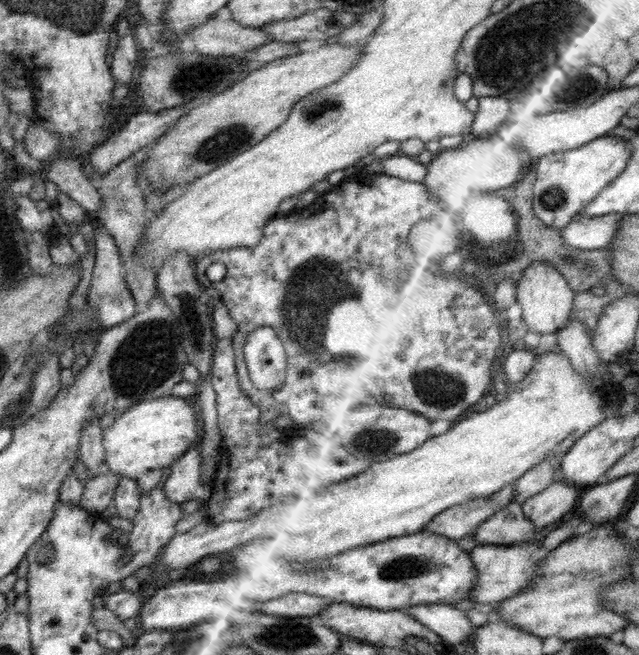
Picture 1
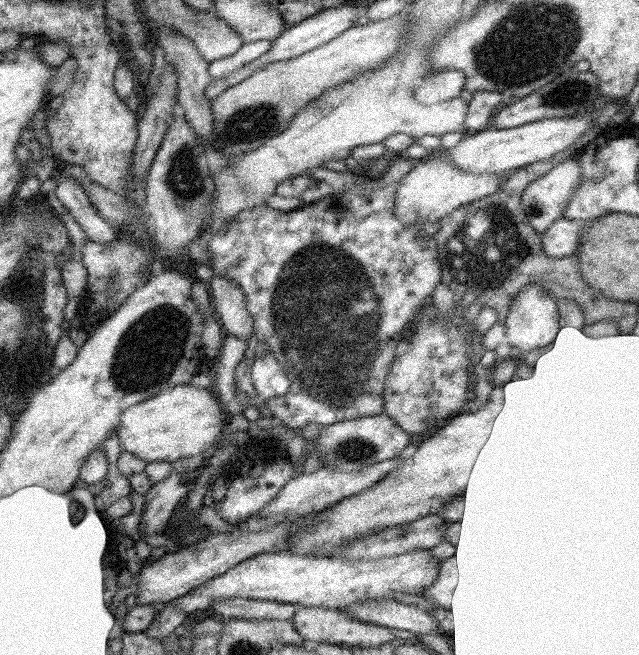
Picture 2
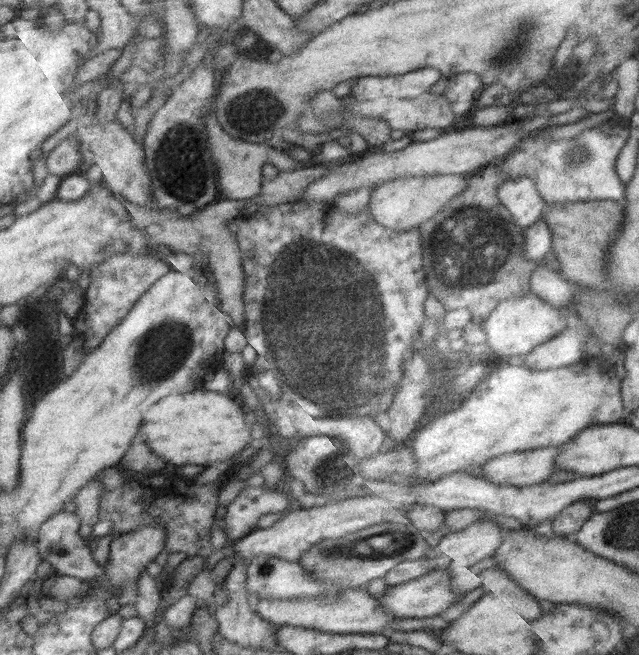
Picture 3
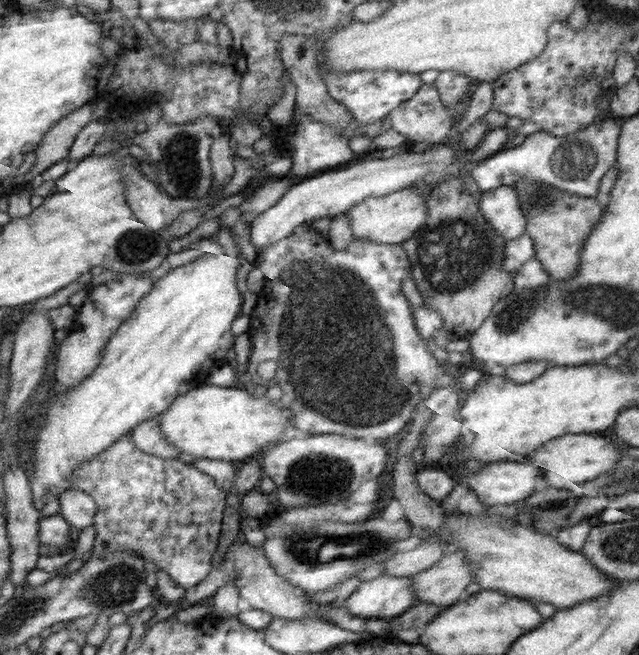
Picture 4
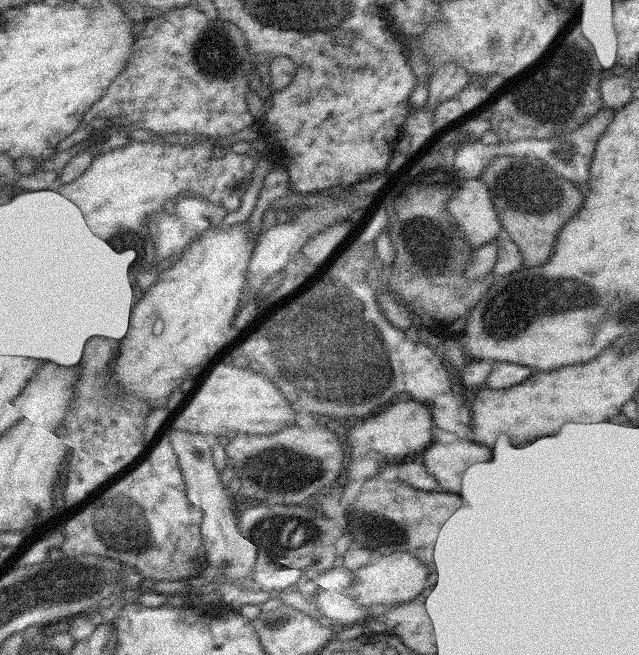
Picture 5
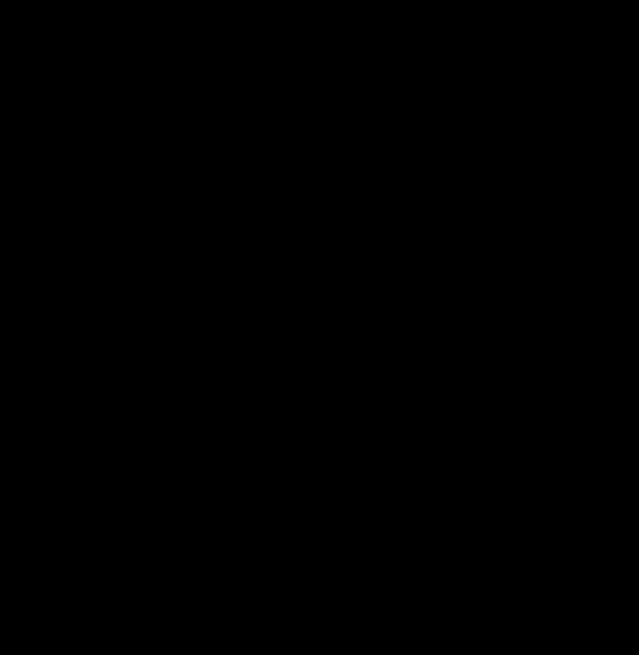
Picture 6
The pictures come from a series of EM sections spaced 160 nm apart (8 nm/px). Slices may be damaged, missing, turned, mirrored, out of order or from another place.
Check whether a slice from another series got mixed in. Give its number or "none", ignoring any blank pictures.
none

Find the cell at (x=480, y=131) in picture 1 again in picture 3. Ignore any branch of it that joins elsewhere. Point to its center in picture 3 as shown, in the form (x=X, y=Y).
(x=459, y=91)

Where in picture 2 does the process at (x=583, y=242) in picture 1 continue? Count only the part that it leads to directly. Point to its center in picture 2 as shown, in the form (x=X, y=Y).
(x=560, y=239)

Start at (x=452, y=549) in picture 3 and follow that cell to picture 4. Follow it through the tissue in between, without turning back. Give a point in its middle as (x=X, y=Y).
(x=440, y=585)

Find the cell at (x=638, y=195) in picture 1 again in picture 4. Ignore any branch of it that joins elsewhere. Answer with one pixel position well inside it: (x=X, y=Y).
(x=575, y=163)

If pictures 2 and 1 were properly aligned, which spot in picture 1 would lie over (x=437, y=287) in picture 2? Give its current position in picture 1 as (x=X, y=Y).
(x=439, y=281)

